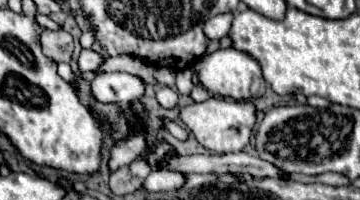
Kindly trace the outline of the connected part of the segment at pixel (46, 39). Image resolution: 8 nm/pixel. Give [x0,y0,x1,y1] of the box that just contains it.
[39,28,73,62]

